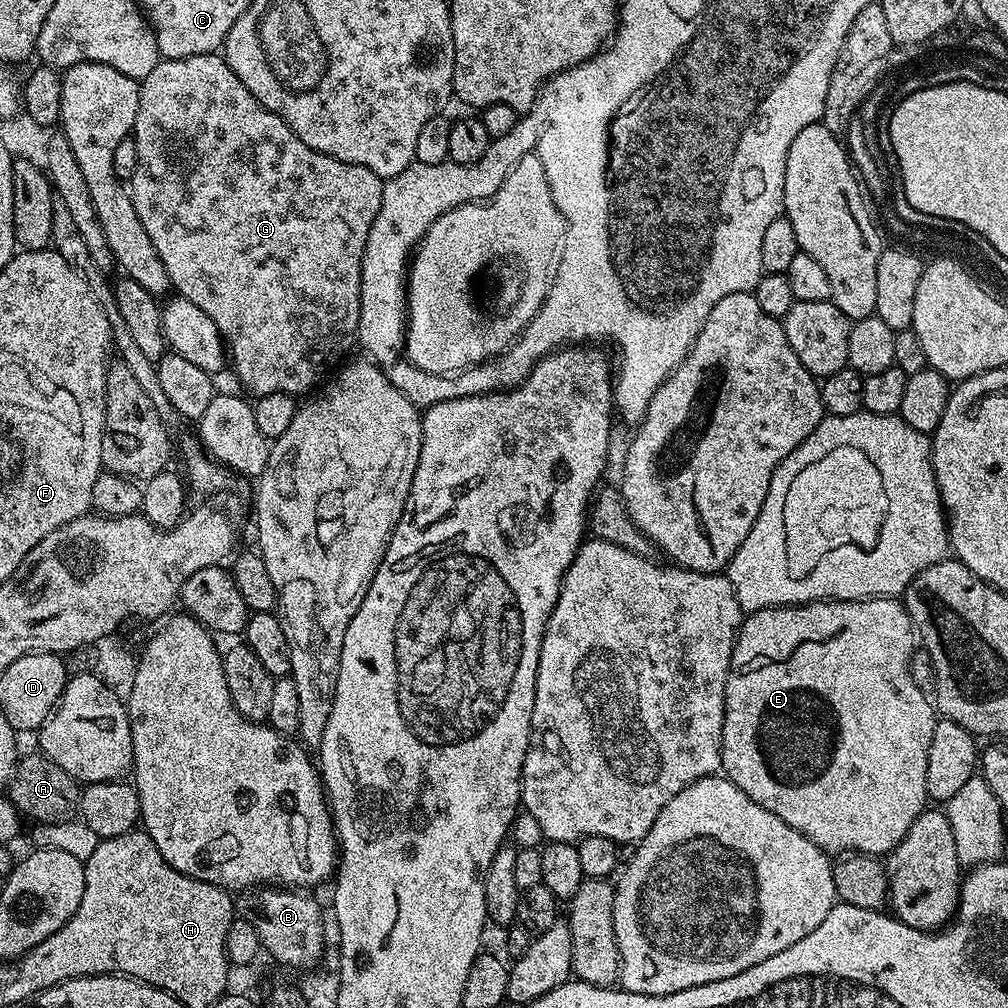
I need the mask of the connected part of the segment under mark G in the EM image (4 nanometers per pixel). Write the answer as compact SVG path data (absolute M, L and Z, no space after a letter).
M207 52L206 54L198 54L190 58L178 58L177 60L165 60L161 58L157 62L157 65L154 66L154 70L151 70L150 74L146 74L146 76L139 81L139 85L140 97L138 98L138 114L136 115L136 121L132 127L131 134L131 139L135 140L138 146L138 170L134 170L134 178L130 182L130 195L134 210L138 210L138 218L142 218L142 226L146 226L146 234L150 234L150 242L154 242L154 246L158 250L158 258L162 258L162 266L166 266L166 274L170 274L172 288L175 289L179 295L186 297L190 302L194 302L194 306L198 306L198 310L210 314L210 318L218 326L220 336L223 338L226 345L226 352L230 357L230 368L236 371L236 376L240 379L241 386L245 388L245 390L243 389L245 393L253 392L253 397L259 398L266 394L274 394L275 392L301 394L300 392L306 391L307 388L313 387L312 389L315 389L317 385L345 359L344 351L346 351L351 344L354 344L354 341L357 339L356 331L358 330L358 318L360 317L362 254L366 250L366 238L370 234L370 226L374 226L374 218L382 206L384 180L378 174L374 174L374 170L366 170L366 166L362 166L361 164L347 164L338 158L327 156L318 150L314 150L310 146L306 146L306 142L302 142L302 138L298 138L294 134L294 130L290 130L290 126L285 120L278 118L278 114L266 110L257 102L254 98L254 94L250 94L250 90L246 90L246 86L238 78L238 74L234 74L234 70L230 70L230 66L225 62L223 55L215 52Z

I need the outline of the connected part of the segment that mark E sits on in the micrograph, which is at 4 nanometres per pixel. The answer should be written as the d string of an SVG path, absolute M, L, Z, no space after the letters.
M873 596L871 600L816 600L812 604L793 604L787 608L763 608L757 612L747 613L740 625L740 633L736 636L736 645L732 651L732 661L730 662L730 670L726 678L724 721L722 722L722 754L720 755L723 775L727 776L730 782L734 782L734 786L742 789L747 796L754 798L754 802L758 802L766 810L770 810L770 814L782 818L782 822L786 822L794 830L798 830L806 838L810 838L824 852L829 854L861 852L864 856L874 856L877 858L891 852L894 846L898 846L898 842L902 842L906 830L910 830L910 826L914 826L918 814L925 811L926 805L930 800L928 787L926 786L926 766L928 765L930 738L934 738L934 726L938 719L938 712L930 699L929 693L927 696L916 685L916 680L912 677L911 670L908 669L912 664L912 651L915 650L916 644L918 648L918 636L914 631L914 625L908 616L907 610L904 609L903 603L899 599L887 596Z

